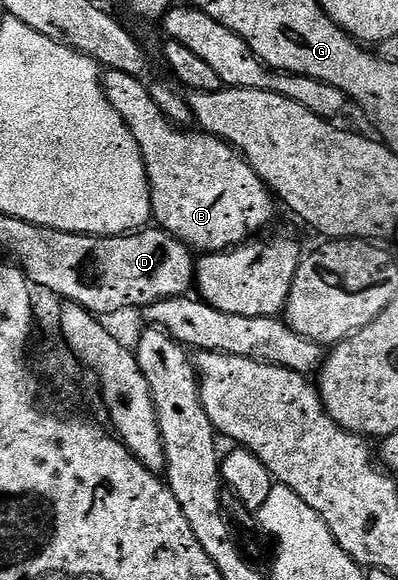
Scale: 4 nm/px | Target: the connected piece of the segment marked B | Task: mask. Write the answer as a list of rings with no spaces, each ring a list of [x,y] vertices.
[[[113,69],[102,77],[110,107],[122,115],[122,123],[126,123],[130,135],[134,135],[134,143],[140,145],[142,173],[146,178],[147,196],[152,199],[150,213],[156,216],[155,224],[201,254],[220,253],[263,234],[277,206],[254,167],[222,139],[171,125],[158,111],[152,89],[144,83],[139,77]]]

